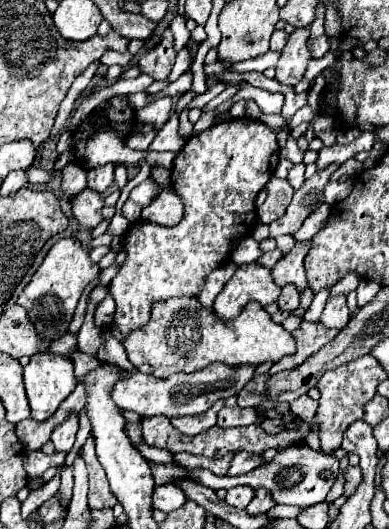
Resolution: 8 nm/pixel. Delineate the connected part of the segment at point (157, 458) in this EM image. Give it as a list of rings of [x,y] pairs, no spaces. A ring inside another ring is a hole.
[[[307,444],[289,446],[289,448],[281,450],[281,452],[277,452],[277,456],[271,462],[251,470],[245,476],[235,476],[235,478],[231,478],[231,476],[219,478],[219,476],[211,474],[205,468],[185,468],[185,466],[175,462],[175,458],[173,458],[173,454],[169,450],[159,450],[159,448],[153,448],[153,446],[141,446],[141,448],[137,446],[137,450],[151,462],[163,462],[163,464],[173,464],[173,466],[183,468],[193,480],[199,480],[199,484],[205,484],[205,486],[209,486],[213,490],[219,490],[219,488],[229,490],[229,488],[233,488],[237,484],[249,484],[253,488],[271,490],[271,496],[275,498],[275,504],[291,504],[291,506],[299,506],[299,508],[309,508],[313,504],[325,502],[325,498],[327,498],[327,494],[329,494],[329,490],[335,484],[337,474],[339,474],[339,460],[333,454],[315,452]]]

